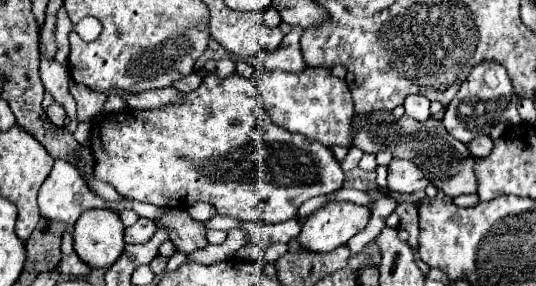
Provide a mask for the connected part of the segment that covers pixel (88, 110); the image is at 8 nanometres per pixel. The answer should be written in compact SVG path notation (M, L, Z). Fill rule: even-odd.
M70 80L70 94L74 96L76 104L78 104L78 120L80 122L86 122L90 120L94 114L102 112L108 96L102 94L102 92L92 92L84 86L78 86Z

